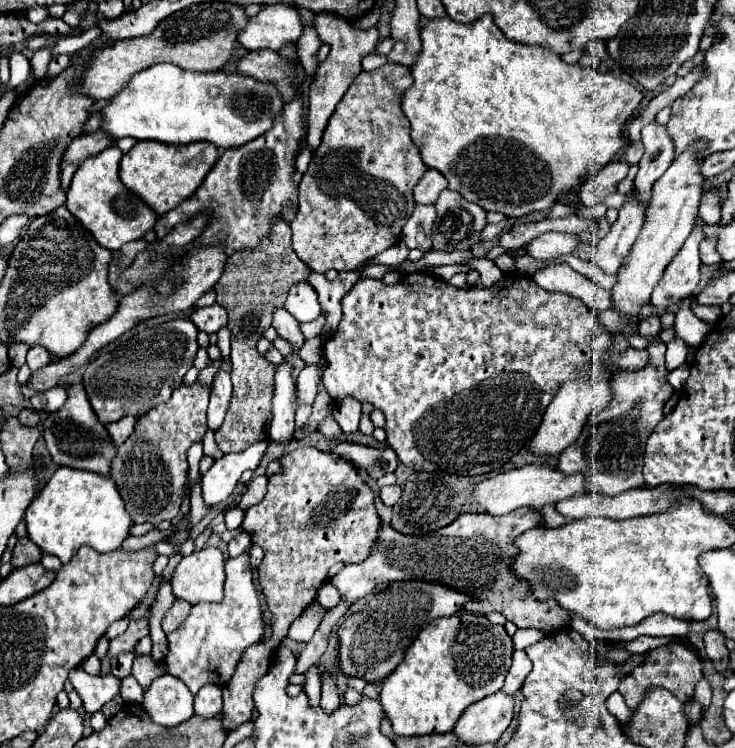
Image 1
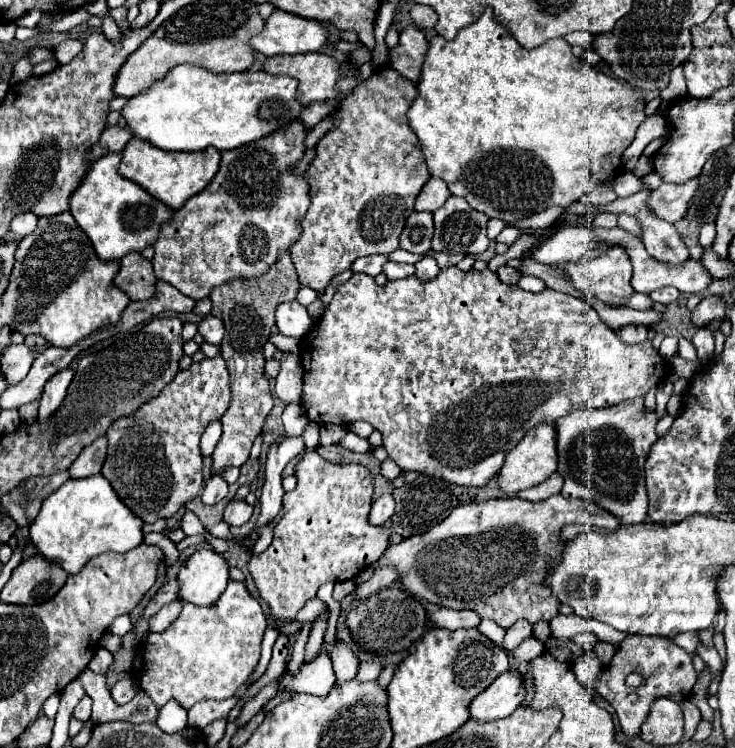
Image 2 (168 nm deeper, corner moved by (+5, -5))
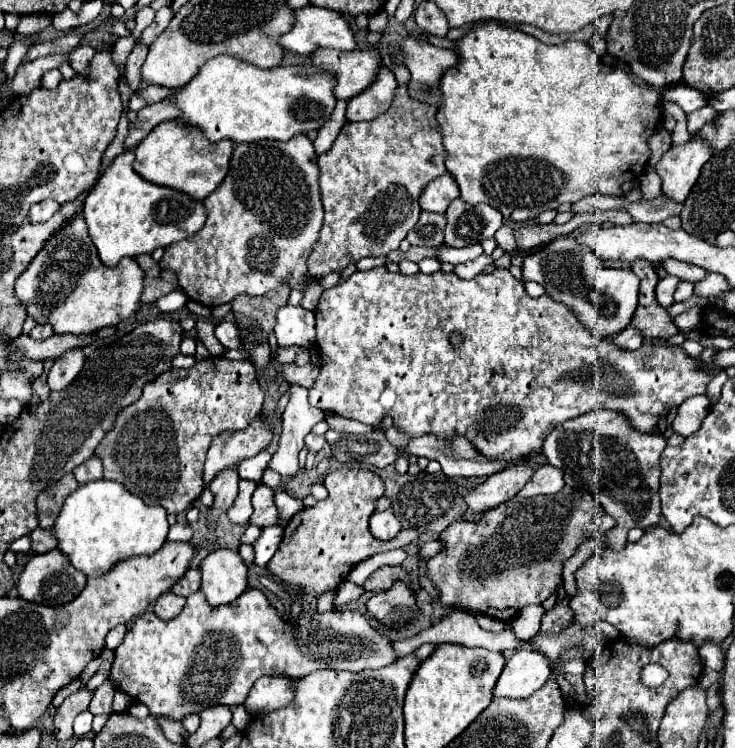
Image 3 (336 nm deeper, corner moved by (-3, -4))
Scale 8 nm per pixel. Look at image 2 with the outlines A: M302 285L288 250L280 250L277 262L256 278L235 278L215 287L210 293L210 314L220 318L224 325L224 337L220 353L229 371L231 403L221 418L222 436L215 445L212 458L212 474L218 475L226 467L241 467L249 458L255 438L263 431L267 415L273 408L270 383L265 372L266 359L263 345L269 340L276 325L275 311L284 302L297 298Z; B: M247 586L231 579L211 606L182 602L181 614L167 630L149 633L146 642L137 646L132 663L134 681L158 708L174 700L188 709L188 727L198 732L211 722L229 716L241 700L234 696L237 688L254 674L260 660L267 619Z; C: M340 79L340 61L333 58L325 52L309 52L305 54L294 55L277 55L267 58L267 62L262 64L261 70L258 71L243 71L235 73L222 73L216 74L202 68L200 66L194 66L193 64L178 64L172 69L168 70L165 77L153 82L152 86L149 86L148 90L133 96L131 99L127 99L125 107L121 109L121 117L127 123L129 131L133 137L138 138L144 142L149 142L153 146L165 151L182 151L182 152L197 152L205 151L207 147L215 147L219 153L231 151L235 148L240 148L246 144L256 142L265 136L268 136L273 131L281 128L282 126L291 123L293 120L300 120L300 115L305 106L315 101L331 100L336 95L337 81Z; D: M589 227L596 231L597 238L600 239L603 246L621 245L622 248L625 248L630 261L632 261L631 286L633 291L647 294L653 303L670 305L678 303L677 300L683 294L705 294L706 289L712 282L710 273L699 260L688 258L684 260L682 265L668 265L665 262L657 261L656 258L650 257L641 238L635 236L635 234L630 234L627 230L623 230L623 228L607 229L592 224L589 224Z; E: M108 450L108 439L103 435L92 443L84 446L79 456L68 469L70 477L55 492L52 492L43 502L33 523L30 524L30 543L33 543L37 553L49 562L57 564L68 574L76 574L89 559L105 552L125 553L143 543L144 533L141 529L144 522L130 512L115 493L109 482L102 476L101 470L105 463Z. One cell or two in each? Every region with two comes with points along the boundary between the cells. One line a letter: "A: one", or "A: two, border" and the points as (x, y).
A: one
B: two, border (233, 696), (219, 700), (216, 698), (203, 698), (188, 709)
C: two, border (261, 70), (293, 77), (298, 82), (295, 98), (303, 107)
D: two, border (682, 294), (672, 285), (664, 285), (654, 289), (648, 295)
E: two, border (100, 473), (81, 478), (70, 477)

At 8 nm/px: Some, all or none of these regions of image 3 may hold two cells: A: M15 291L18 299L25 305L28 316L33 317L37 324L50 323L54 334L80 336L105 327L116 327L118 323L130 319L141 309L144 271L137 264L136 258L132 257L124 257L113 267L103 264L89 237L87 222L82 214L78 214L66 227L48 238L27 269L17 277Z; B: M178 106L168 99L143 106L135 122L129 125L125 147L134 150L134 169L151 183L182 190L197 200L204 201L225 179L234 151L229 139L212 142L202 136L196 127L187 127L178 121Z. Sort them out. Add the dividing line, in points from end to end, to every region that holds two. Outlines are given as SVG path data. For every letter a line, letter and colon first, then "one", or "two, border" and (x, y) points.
A: one
B: two, border (176, 119), (165, 120), (157, 124), (133, 149)

